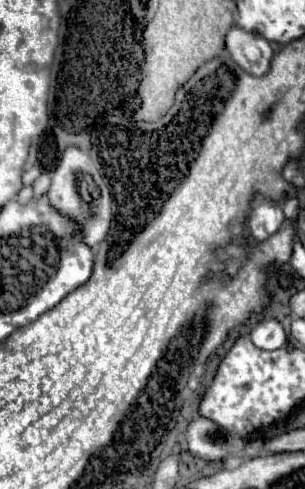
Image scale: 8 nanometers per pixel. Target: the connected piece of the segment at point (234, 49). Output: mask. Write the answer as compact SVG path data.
M232 27L230 33L226 35L226 47L228 47L232 59L246 73L250 73L254 77L268 73L274 51L264 37L258 37L258 35L246 33L238 27Z

